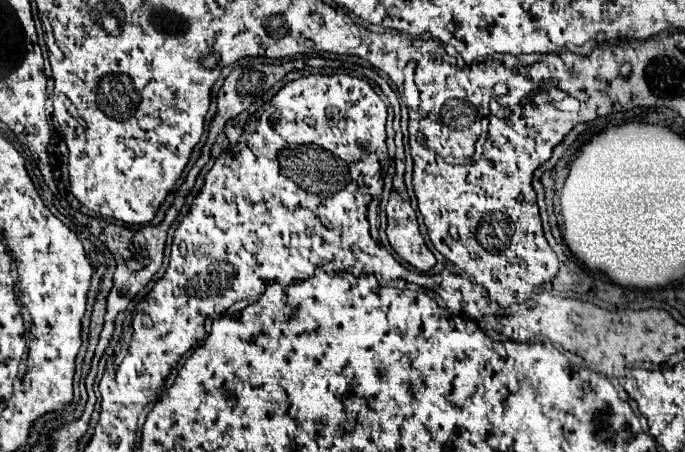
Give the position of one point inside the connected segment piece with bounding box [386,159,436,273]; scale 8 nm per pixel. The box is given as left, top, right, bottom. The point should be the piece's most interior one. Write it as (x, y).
(403, 232)

